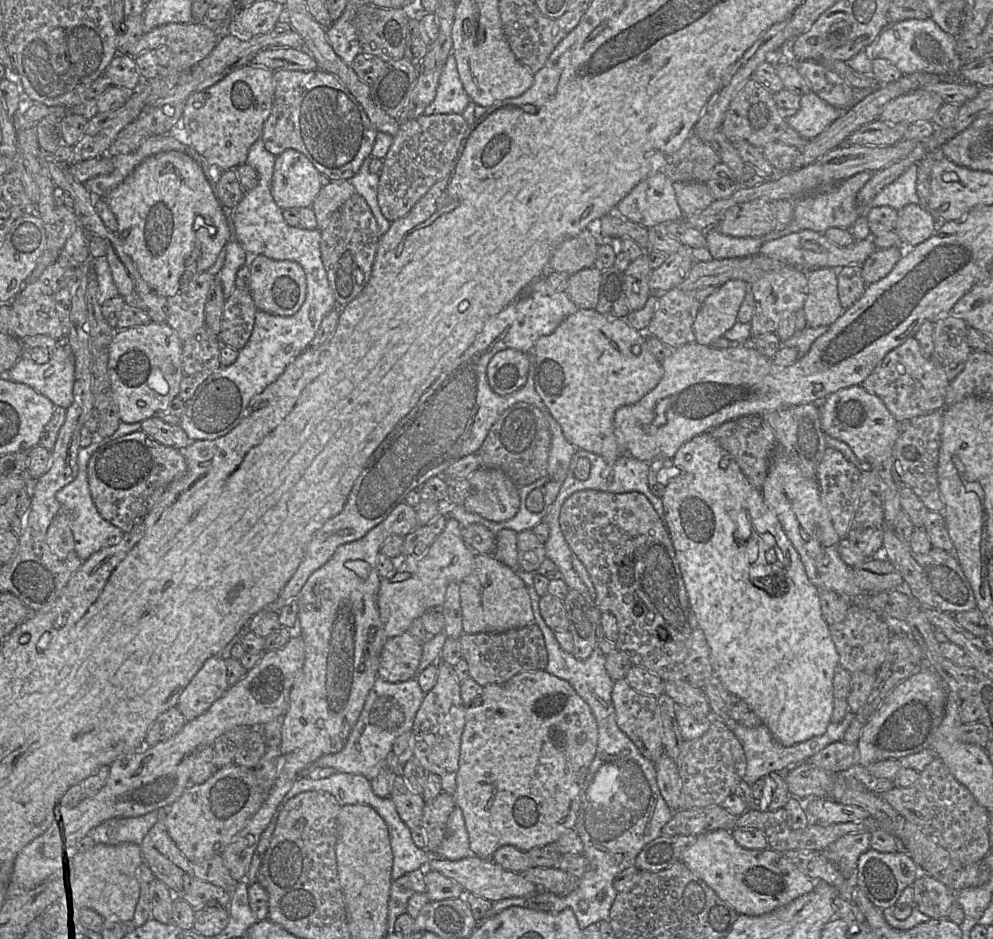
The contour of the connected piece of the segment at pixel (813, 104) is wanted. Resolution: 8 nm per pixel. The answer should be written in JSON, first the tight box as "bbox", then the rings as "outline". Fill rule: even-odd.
{"bbox":[786,91,848,140],"outline":[[[810,91],[800,97],[796,114],[786,121],[802,138],[811,140],[821,134],[830,124],[840,118],[848,109],[836,108]]]}

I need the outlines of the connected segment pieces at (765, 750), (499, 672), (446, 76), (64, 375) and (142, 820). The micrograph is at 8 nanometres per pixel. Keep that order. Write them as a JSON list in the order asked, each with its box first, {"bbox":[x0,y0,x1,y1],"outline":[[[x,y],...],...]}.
[{"bbox":[727,712,855,786],"outline":[[[848,712],[841,722],[830,722],[823,735],[789,747],[785,747],[775,740],[767,726],[763,723],[754,729],[744,727],[741,723],[727,727],[734,733],[743,747],[746,756],[746,773],[744,775],[744,781],[751,786],[757,780],[764,778],[771,772],[784,773],[793,766],[808,762],[814,754],[818,753],[831,743],[842,741],[845,731],[848,729],[854,717],[855,713]]]},{"bbox":[458,623,548,687],"outline":[[[535,623],[501,633],[463,633],[458,640],[462,658],[468,664],[469,677],[482,687],[505,683],[522,671],[545,670],[548,663],[545,639],[540,627]]]},{"bbox":[425,54,470,115],"outline":[[[450,54],[442,68],[434,100],[425,108],[425,115],[462,114],[470,98],[457,70],[454,55]]]},{"bbox":[5,340,75,409],"outline":[[[58,340],[45,364],[21,356],[5,378],[30,386],[55,406],[67,409],[73,402],[75,360],[67,340]]]},{"bbox":[89,811,158,845],"outline":[[[156,811],[137,817],[113,818],[93,828],[89,835],[96,844],[134,843],[141,845],[145,835],[155,825],[158,818]]]}]

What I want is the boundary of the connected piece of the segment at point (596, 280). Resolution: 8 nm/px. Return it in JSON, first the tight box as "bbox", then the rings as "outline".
{"bbox":[566,266,602,309],"outline":[[[594,266],[570,275],[566,294],[579,309],[595,309],[599,302],[602,272]]]}

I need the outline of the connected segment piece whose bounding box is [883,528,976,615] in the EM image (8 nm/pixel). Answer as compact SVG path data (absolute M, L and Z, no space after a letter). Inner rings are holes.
M886 528L883 547L885 558L893 564L904 579L902 588L894 590L901 590L925 606L952 615L957 612L972 611L976 608L971 585L952 552L932 547L928 553L914 553L909 543L905 543L897 537L894 528Z

